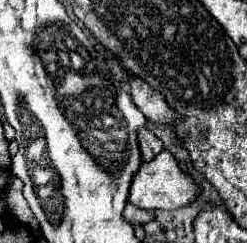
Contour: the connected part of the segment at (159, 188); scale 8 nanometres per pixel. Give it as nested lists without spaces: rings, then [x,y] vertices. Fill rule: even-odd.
[[[162,151],[154,161],[142,163],[140,171],[136,173],[132,187],[130,187],[130,197],[128,201],[140,209],[168,209],[176,211],[182,207],[188,207],[196,197],[200,195],[200,187],[194,183],[194,179],[184,173],[178,167],[176,157],[170,151]]]

